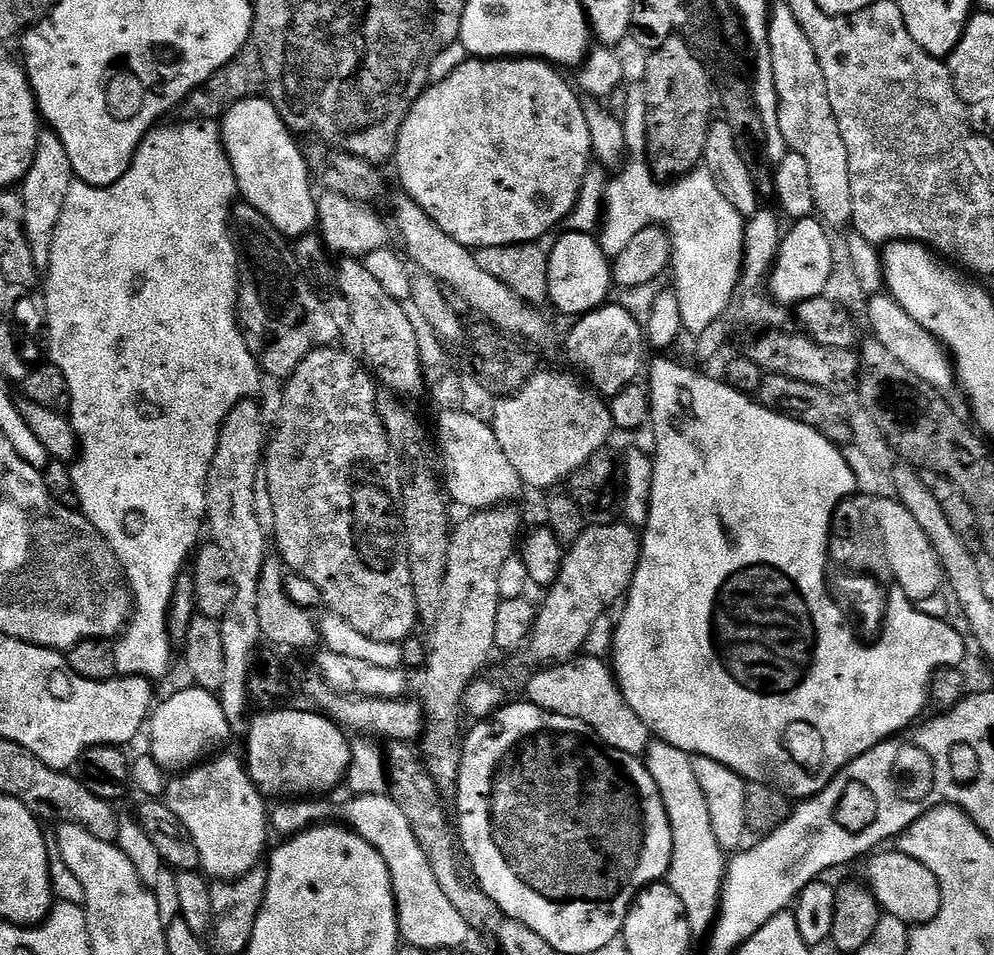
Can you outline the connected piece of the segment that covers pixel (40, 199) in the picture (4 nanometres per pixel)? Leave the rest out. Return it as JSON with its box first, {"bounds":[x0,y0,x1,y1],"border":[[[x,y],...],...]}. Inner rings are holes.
{"bounds":[20,135,74,272],"border":[[[43,135],[36,146],[35,158],[31,170],[22,181],[20,195],[25,204],[24,227],[26,237],[33,250],[33,258],[40,272],[47,271],[53,234],[59,222],[69,188],[74,181],[72,169],[65,159],[64,146],[56,136]]]}

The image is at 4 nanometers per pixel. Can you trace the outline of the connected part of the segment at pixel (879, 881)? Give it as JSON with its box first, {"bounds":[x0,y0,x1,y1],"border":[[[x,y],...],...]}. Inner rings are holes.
{"bounds":[863,850,942,926],"border":[[[880,850],[867,857],[869,860],[864,868],[865,878],[863,877],[881,909],[904,920],[909,926],[919,926],[933,920],[942,906],[942,890],[938,878],[929,868],[908,857],[905,852],[884,851],[888,850]]]}

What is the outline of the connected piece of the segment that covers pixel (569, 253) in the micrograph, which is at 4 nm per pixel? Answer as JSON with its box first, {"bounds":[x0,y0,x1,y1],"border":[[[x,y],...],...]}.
{"bounds":[546,234,614,318],"border":[[[566,234],[555,244],[549,258],[546,258],[546,294],[561,315],[578,318],[605,305],[614,282],[611,265],[606,263],[607,258],[593,235]]]}

